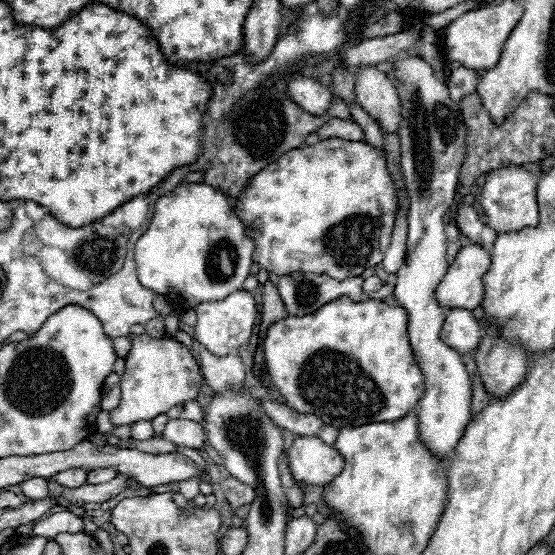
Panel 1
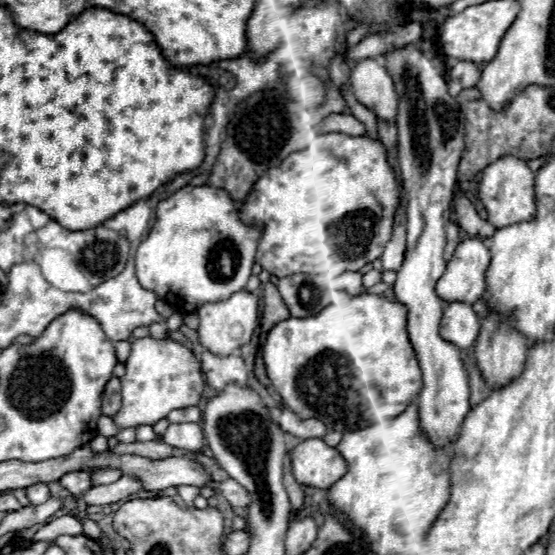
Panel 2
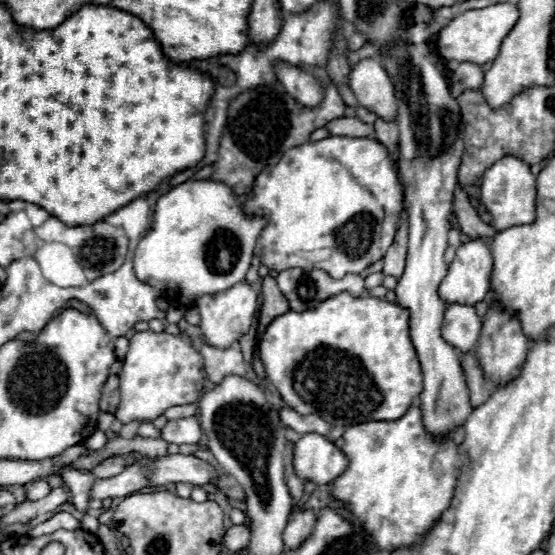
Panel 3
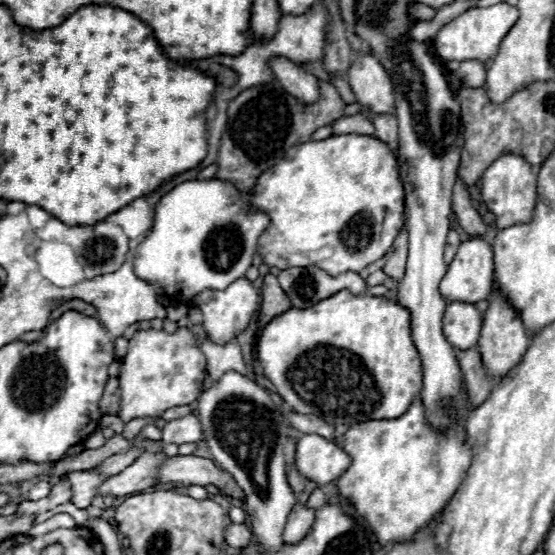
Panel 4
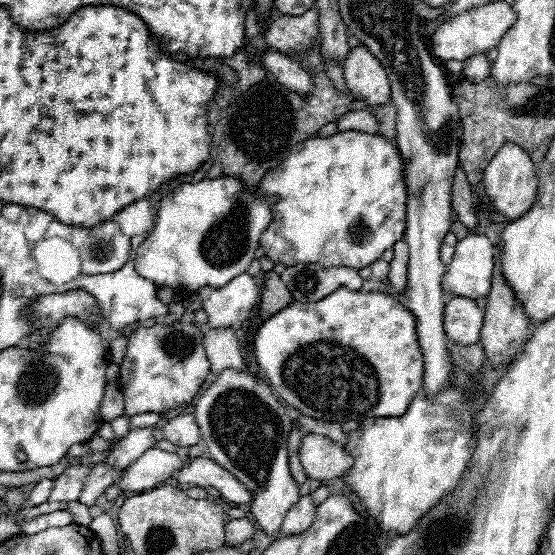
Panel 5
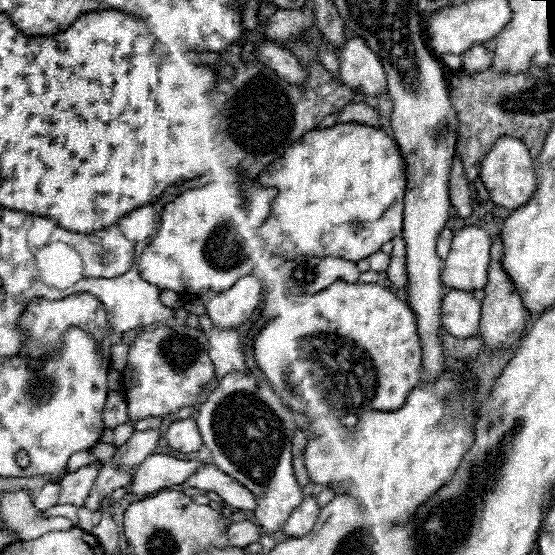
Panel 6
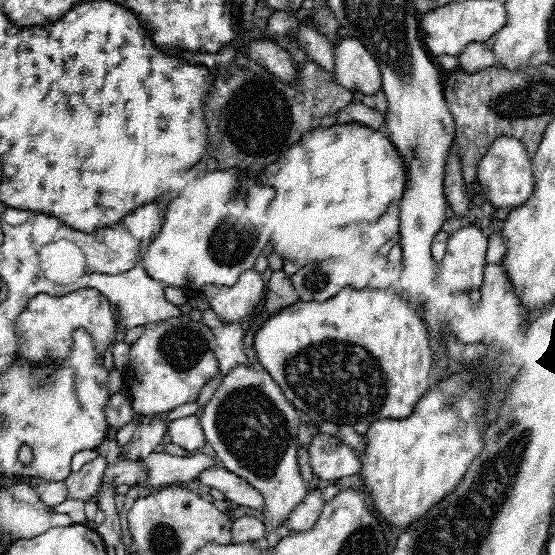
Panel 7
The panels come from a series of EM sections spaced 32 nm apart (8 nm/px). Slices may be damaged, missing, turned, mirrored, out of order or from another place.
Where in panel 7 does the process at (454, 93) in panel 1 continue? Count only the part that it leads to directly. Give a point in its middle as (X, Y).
(476, 56)

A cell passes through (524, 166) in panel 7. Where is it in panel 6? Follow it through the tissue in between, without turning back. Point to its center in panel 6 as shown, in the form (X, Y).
(508, 172)

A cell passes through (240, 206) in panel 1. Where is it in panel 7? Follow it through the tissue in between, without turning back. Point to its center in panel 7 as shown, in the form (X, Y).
(339, 189)

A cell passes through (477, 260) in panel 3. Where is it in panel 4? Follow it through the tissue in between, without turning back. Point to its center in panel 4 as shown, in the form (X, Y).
(470, 279)

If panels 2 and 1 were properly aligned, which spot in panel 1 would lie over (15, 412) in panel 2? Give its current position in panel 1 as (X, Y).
(14, 408)

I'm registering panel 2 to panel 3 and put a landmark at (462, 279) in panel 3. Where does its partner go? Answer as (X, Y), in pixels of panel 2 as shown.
(461, 275)

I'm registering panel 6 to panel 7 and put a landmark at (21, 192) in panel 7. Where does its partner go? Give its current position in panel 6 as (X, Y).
(18, 195)

